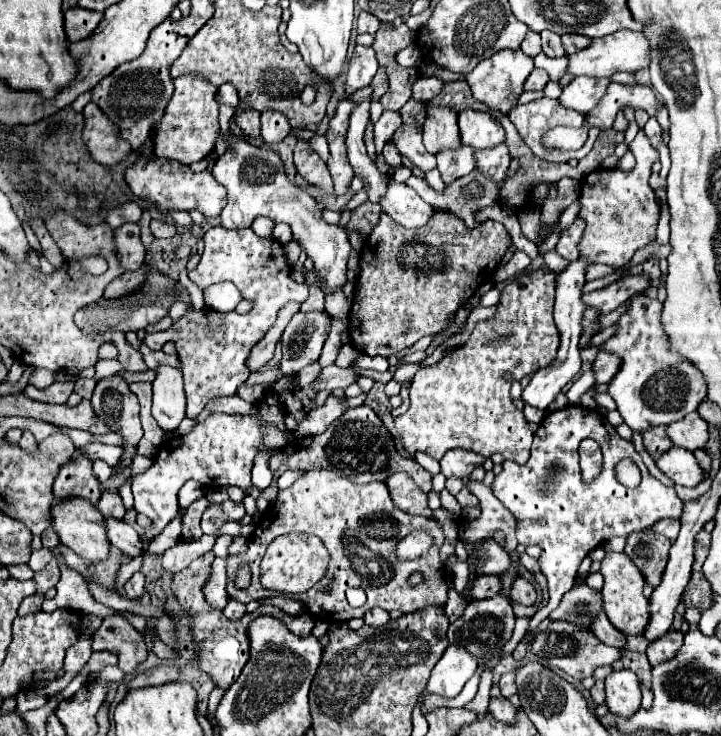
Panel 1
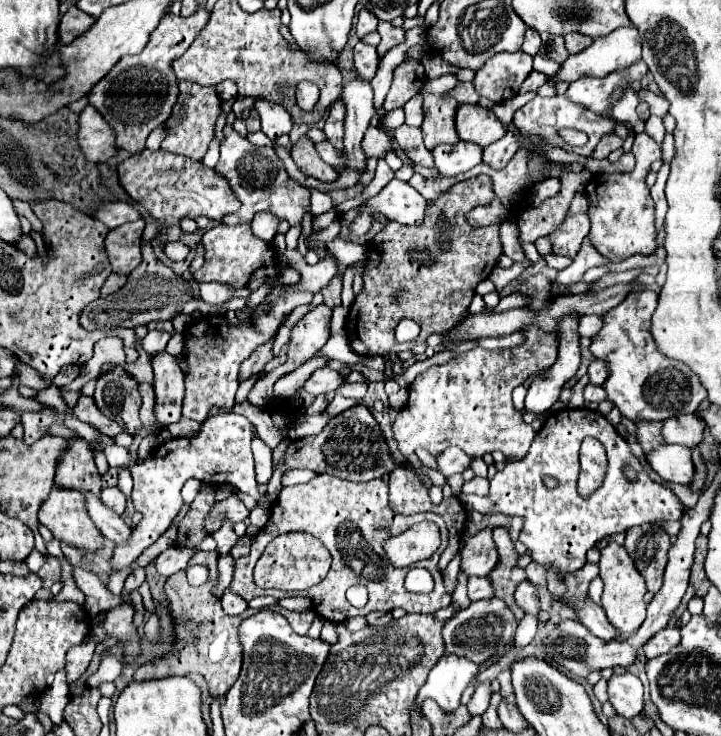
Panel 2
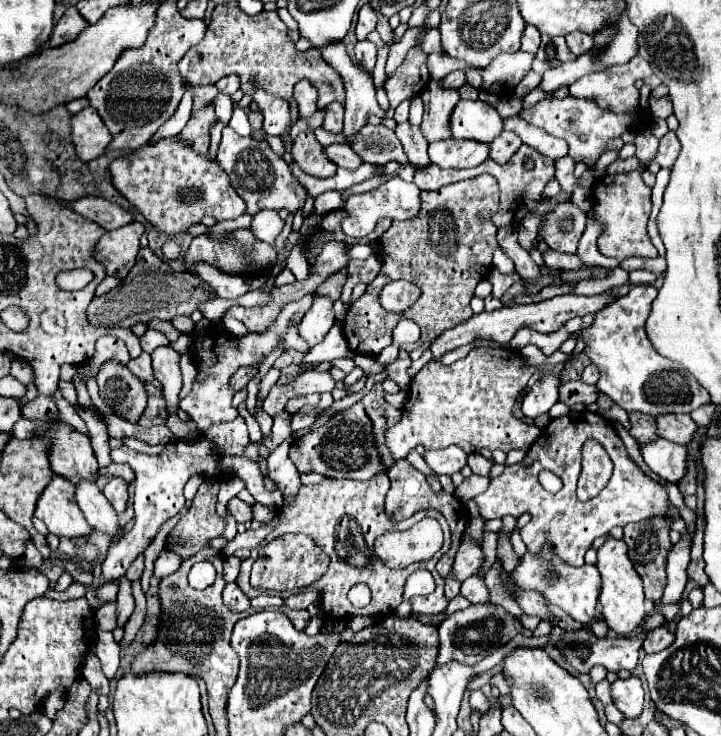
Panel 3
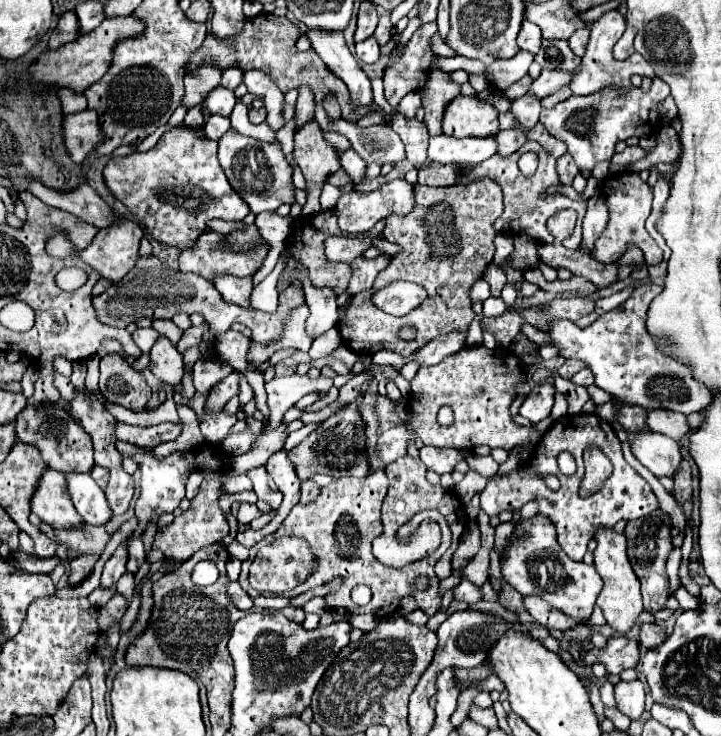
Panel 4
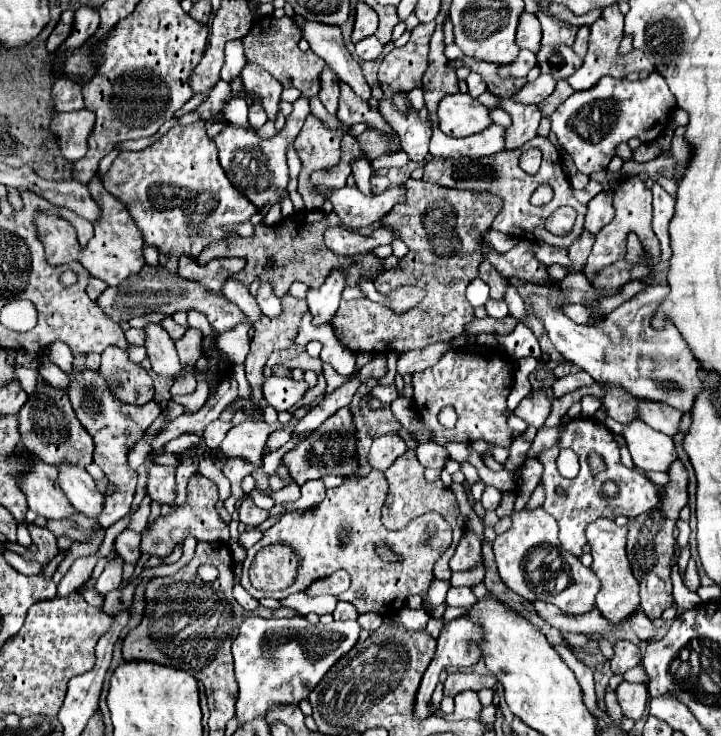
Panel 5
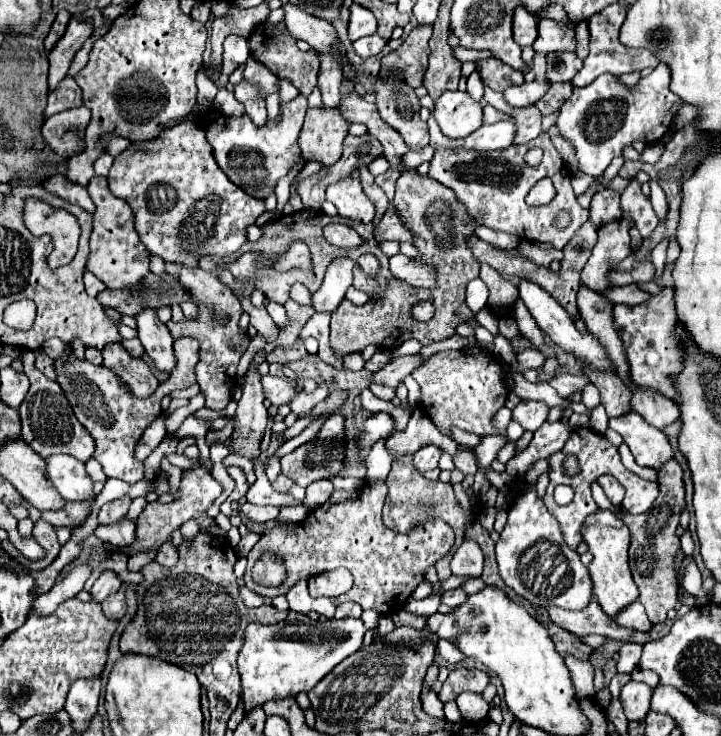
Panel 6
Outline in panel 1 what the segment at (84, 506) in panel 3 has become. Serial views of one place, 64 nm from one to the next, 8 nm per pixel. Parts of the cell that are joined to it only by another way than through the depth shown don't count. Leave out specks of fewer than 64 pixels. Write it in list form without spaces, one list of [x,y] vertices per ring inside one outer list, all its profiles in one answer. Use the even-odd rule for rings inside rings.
[[[104,518],[104,526],[106,526],[106,534],[108,534],[110,542],[114,546],[118,546],[120,550],[124,550],[126,554],[130,554],[130,558],[138,556],[144,550],[138,532],[130,524],[126,524],[124,520]]]

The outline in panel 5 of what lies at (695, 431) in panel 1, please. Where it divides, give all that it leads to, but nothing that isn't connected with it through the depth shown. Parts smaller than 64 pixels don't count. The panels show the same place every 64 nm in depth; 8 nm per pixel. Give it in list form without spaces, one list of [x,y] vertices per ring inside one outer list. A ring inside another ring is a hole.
[[[640,402],[638,416],[654,430],[664,432],[668,436],[674,436],[678,430],[678,422],[682,418],[682,412],[674,410],[672,406],[660,404],[660,402]]]

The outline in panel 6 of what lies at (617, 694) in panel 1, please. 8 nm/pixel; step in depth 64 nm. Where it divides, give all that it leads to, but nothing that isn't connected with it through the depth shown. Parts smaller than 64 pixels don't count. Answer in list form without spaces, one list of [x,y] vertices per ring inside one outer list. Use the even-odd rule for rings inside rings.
[[[628,682],[620,692],[620,702],[624,706],[628,720],[644,720],[650,712],[652,688],[644,682]]]

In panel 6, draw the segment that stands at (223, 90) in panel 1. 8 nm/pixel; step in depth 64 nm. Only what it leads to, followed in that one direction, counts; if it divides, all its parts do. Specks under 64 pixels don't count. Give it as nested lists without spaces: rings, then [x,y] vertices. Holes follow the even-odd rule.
[[[228,34],[226,40],[224,40],[222,72],[224,72],[224,74],[232,74],[234,68],[238,68],[240,64],[244,64],[248,56],[250,56],[248,40],[246,40],[244,36],[238,36],[238,34]],[[246,52],[248,52],[248,54],[246,54]]]

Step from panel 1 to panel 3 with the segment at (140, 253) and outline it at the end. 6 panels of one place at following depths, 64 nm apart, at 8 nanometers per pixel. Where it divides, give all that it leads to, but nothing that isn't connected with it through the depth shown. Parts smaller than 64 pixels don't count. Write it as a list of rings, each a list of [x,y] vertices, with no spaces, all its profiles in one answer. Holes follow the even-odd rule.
[[[130,222],[106,232],[98,240],[98,250],[94,250],[94,256],[98,262],[102,262],[102,266],[106,266],[108,276],[124,278],[130,272],[130,268],[136,264],[142,234],[144,226],[140,222]]]

